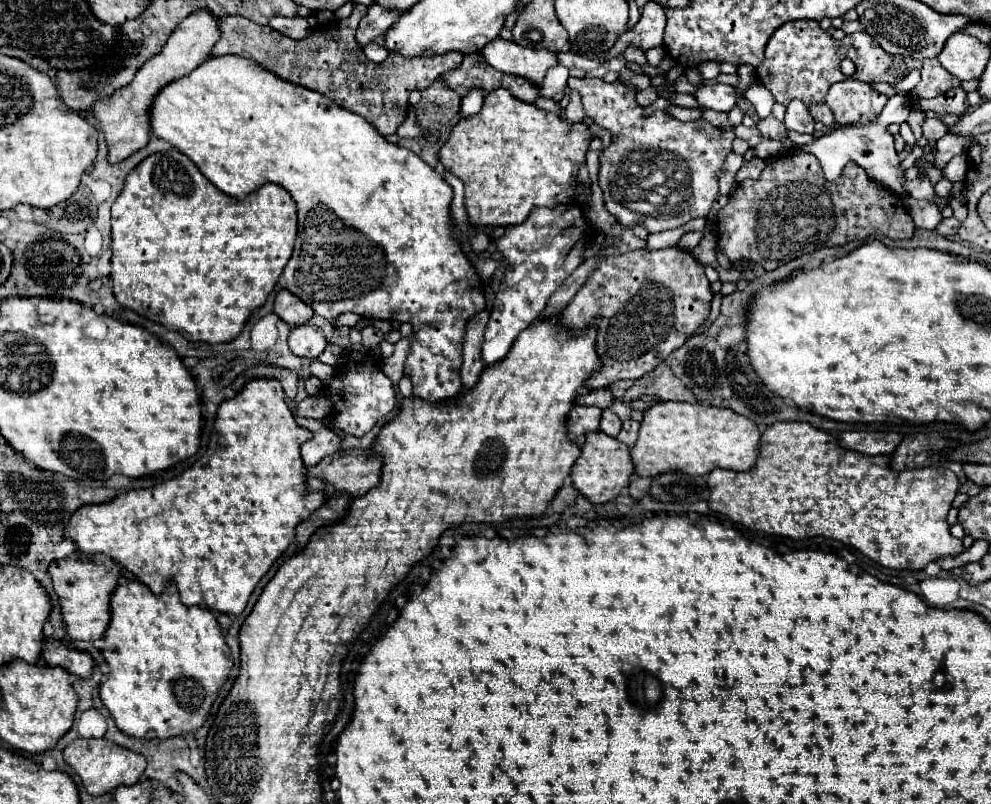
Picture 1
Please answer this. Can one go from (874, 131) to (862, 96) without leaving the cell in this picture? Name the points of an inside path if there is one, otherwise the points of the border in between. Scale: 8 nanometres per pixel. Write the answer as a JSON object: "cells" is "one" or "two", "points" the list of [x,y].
{"cells":"two","points":[[837,126],[866,126],[867,124],[869,124],[869,122],[874,122],[881,115],[881,112],[883,111],[885,104],[887,104],[890,98]]}

